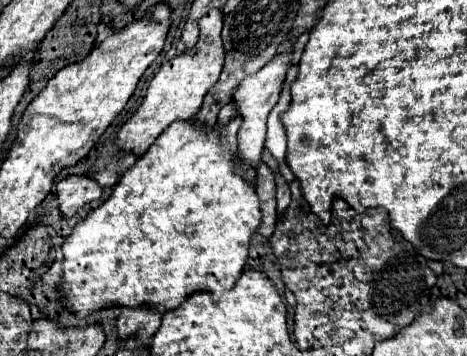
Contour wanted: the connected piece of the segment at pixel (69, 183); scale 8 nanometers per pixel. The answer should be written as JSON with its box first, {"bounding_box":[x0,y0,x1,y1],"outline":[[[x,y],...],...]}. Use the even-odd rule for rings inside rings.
{"bounding_box":[56,176,102,216],"outline":[[[66,176],[56,184],[56,198],[60,212],[64,216],[74,216],[82,206],[98,200],[102,196],[102,188],[96,180],[88,176]]]}

